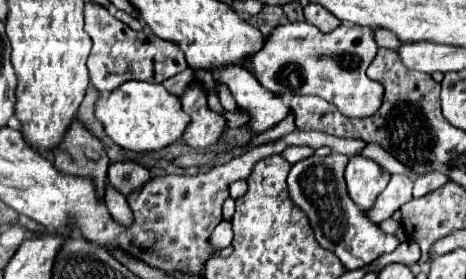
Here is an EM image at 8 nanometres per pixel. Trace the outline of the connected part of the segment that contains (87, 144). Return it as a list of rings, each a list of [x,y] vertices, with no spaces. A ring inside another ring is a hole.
[[[79,120],[71,124],[63,142],[53,150],[53,164],[59,172],[89,178],[95,184],[95,194],[103,202],[107,186],[109,158],[105,146],[93,134],[89,134]]]

